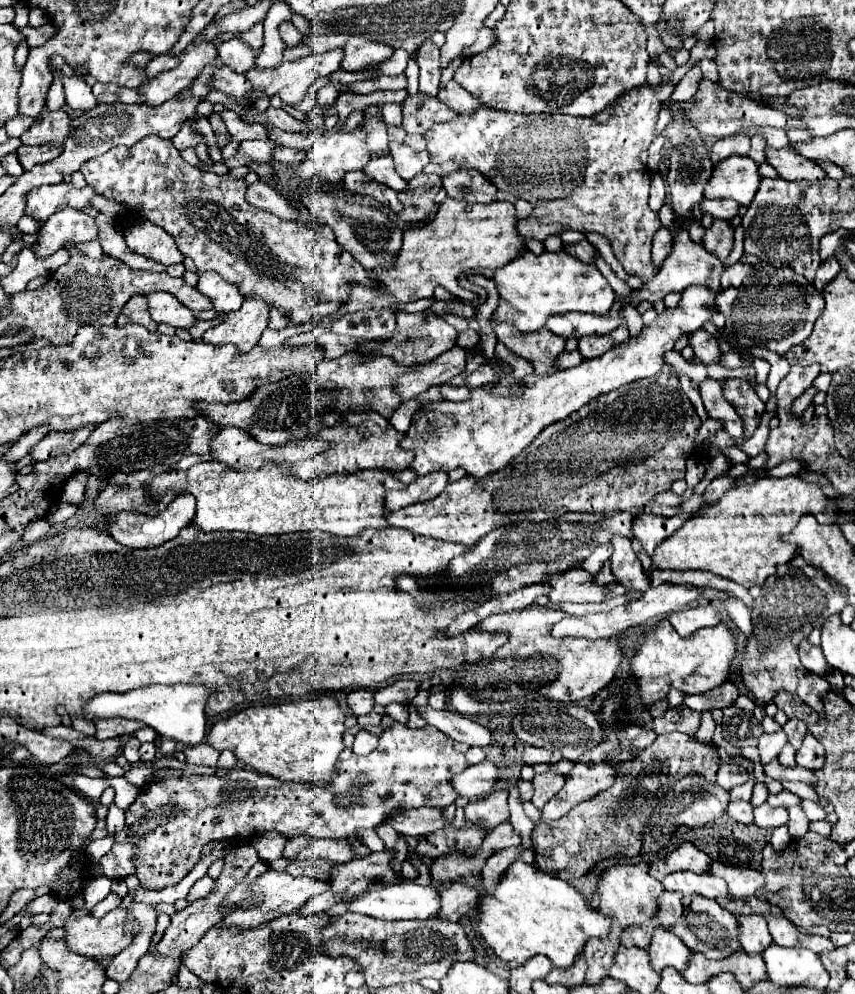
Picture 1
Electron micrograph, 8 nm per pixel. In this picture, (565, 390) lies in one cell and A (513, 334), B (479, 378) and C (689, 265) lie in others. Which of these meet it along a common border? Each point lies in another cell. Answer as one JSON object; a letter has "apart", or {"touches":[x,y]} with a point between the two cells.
{"A":{"touches":[545,374]},"B":{"touches":[481,385]},"C":{"touches":[700,284]}}

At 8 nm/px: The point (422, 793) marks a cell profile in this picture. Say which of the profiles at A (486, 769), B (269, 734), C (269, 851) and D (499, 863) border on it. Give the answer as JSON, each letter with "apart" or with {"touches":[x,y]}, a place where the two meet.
{"A":{"touches":[453,780]},"B":{"touches":[292,781]},"C":{"touches":[269,831]},"D":"apart"}

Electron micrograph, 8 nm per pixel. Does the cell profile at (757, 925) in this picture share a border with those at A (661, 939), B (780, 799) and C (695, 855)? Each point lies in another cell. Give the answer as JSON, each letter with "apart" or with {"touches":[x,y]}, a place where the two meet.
{"A":"apart","B":"apart","C":"apart"}

